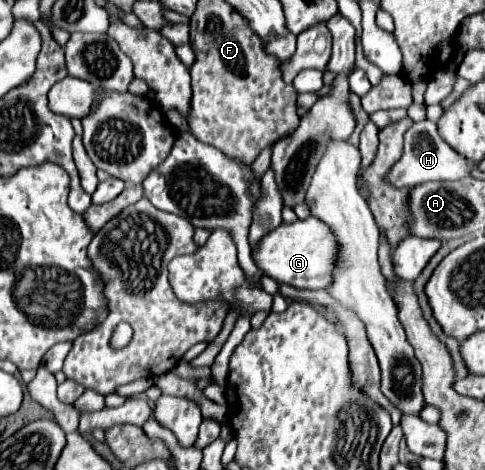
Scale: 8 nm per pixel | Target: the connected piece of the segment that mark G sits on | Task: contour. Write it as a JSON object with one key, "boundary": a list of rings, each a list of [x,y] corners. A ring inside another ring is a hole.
{"boundary":[[[308,217],[304,221],[280,223],[276,229],[266,233],[256,247],[252,247],[252,259],[256,267],[276,279],[296,289],[326,289],[330,285],[330,273],[336,259],[336,239],[320,219]]]}

